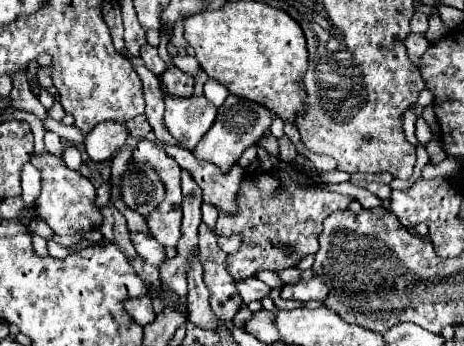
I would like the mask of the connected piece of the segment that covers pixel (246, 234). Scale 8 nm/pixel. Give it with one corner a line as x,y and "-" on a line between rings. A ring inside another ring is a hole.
274,167
266,173
248,175
242,179
238,193
238,215
220,215
216,223
218,235
240,235
240,249
226,257
228,273
238,281
252,277
260,269
278,271
294,267
304,255
318,251
318,233
322,231
322,221
340,209
346,209
352,197
330,193
324,189
302,187
292,181
292,177
-
278,243
292,245
292,251
284,255

